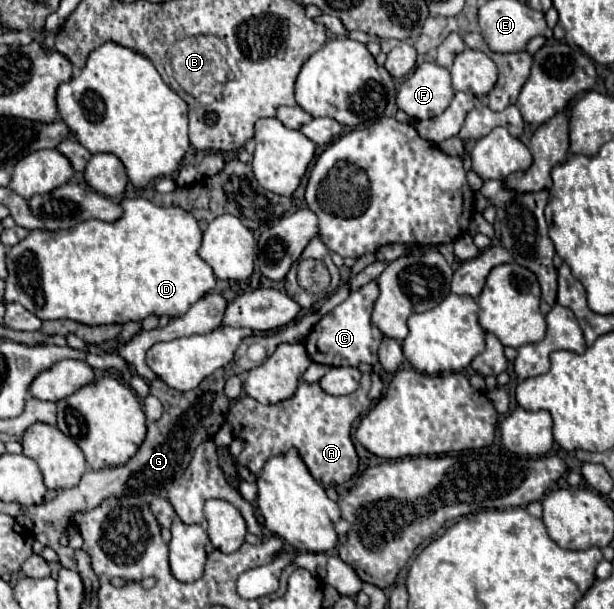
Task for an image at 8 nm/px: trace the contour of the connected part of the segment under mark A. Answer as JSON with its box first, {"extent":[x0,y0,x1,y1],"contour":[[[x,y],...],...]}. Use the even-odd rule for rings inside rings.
{"extent":[227,373,371,487],"contour":[[[363,373],[359,389],[343,397],[327,395],[319,383],[303,381],[291,399],[281,401],[277,405],[261,405],[251,397],[233,401],[227,415],[227,423],[231,425],[233,435],[245,445],[241,455],[237,457],[239,463],[245,465],[253,475],[259,475],[269,457],[285,455],[289,449],[297,449],[309,473],[321,485],[327,487],[347,483],[359,467],[359,455],[351,441],[351,425],[371,407],[371,401],[367,399],[369,387],[371,377],[369,373]]]}

